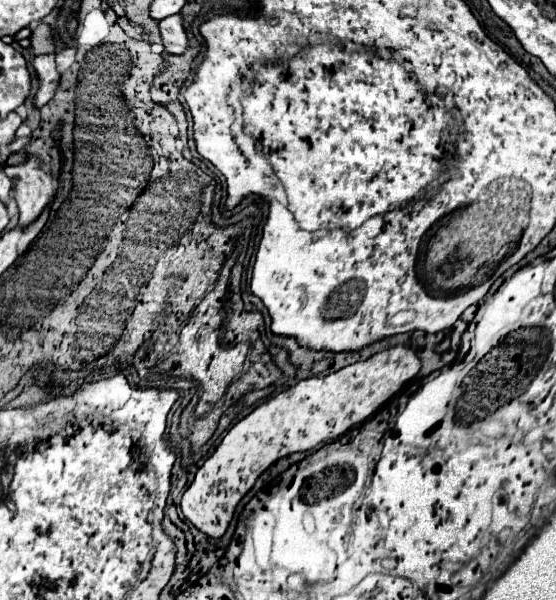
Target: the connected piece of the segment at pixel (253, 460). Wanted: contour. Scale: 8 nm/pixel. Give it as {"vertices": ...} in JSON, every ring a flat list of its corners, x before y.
{"vertices":[[394,346,324,378,302,380,266,404,260,404,252,414,228,430,216,452,196,472,194,482,182,496,180,506,184,516,204,534,220,538,228,530,236,504,268,466,288,454,338,440,376,414,376,410,396,394,404,382,414,378,418,370,420,358,406,346]]}

